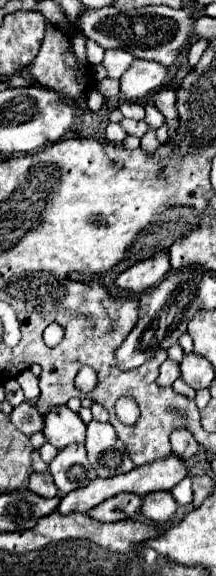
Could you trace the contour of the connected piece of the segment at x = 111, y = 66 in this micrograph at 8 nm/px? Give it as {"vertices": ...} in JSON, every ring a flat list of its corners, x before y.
{"vertices":[[106,50,102,66,106,68,108,78,120,78,126,72,128,64,132,64,132,60,134,60,134,56,130,52,124,52,124,50]]}

